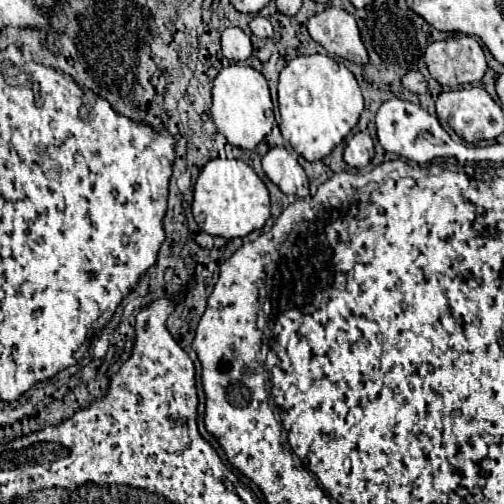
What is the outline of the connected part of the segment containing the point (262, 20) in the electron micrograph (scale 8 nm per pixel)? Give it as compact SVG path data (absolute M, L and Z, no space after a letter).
M255 15L249 27L251 27L251 31L253 31L257 37L261 37L261 39L265 39L265 37L271 37L271 35L273 35L271 21L269 21L267 17L263 17L263 15Z

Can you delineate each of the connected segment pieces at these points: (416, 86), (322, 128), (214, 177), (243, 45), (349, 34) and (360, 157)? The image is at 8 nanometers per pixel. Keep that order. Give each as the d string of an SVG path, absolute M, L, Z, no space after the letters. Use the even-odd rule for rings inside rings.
M409 71L403 75L403 87L407 87L413 93L425 93L427 91L427 81L419 71Z
M299 55L291 59L279 77L281 133L307 161L327 157L335 145L357 125L363 111L363 95L355 75L329 55Z
M215 157L199 171L199 177L193 185L191 211L197 225L211 235L227 239L245 237L251 231L261 229L269 219L269 191L261 177L247 163L239 159Z
M227 27L221 33L221 51L231 61L245 61L253 53L251 39L239 27Z
M327 7L321 13L315 13L307 21L307 29L313 41L321 43L329 53L357 65L367 63L367 51L361 43L357 23L345 9Z
M355 133L347 139L347 145L345 145L345 151L343 151L343 159L349 167L365 167L369 165L371 157L373 157L375 149L373 149L373 141L369 135L365 133Z

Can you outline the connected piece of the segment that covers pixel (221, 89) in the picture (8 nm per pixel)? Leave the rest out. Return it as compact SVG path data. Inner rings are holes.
M231 63L225 67L213 83L211 119L231 145L241 149L255 149L255 145L263 141L267 133L271 133L271 127L275 123L267 79L249 65Z

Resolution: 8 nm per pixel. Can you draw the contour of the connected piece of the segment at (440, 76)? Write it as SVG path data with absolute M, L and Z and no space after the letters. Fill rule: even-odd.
M471 35L435 41L425 49L429 75L443 87L481 81L487 71L483 47Z

